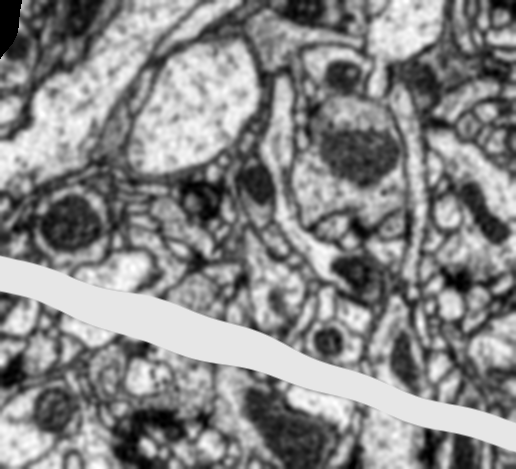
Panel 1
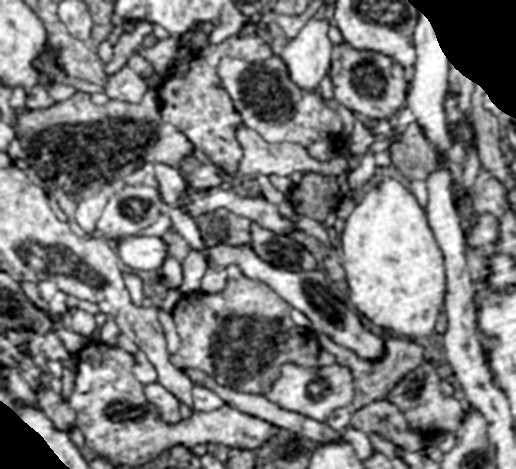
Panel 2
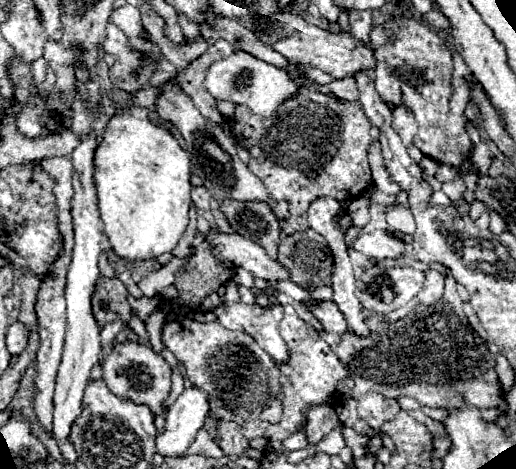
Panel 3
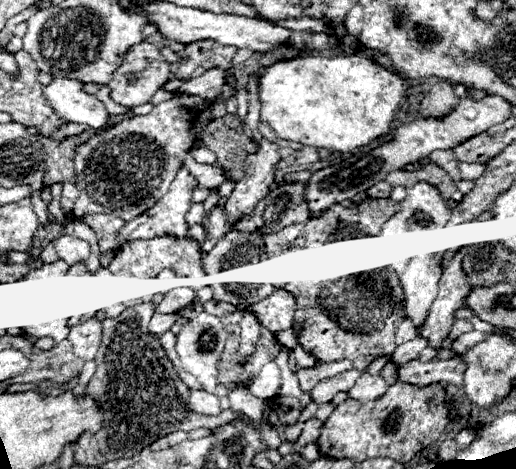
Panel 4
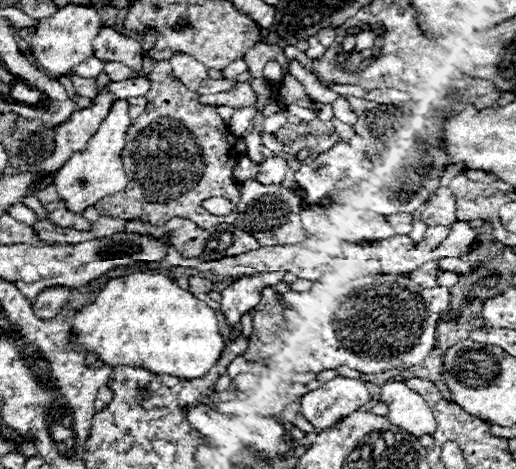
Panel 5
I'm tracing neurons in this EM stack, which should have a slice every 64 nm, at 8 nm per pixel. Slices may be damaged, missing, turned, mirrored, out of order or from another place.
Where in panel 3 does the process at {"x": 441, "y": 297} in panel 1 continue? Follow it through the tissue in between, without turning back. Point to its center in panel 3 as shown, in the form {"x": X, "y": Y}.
{"x": 454, "y": 190}

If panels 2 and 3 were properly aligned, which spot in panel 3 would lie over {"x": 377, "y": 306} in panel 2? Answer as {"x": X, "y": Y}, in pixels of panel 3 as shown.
{"x": 164, "y": 154}

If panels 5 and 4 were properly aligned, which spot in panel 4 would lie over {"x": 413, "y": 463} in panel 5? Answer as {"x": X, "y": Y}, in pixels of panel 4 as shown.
{"x": 43, "y": 48}

